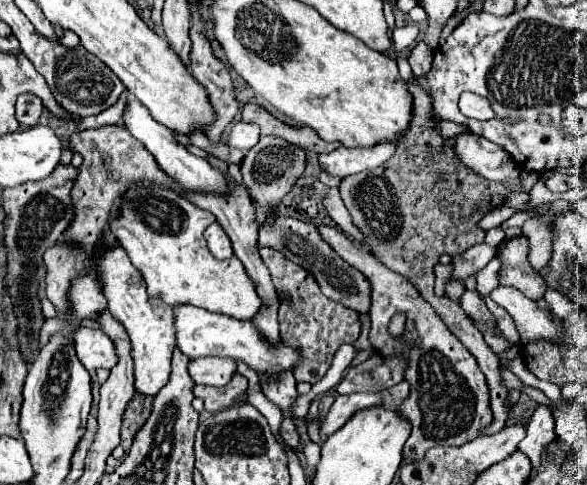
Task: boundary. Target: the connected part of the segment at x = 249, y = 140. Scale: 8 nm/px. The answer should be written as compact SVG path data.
M238 122L230 134L230 146L240 148L240 150L250 150L260 138L258 126L250 122Z

